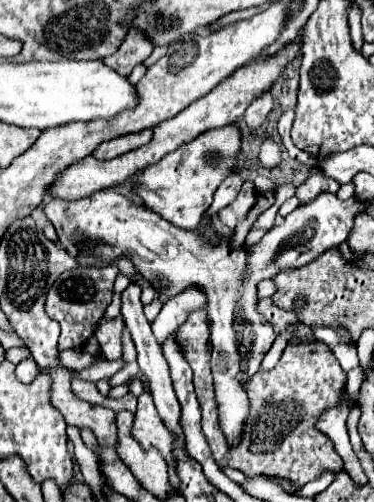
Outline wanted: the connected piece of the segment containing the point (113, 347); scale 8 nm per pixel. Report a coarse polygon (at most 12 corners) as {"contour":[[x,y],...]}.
{"contour":[[101,319],[95,337],[107,359],[121,357],[123,319]]}

